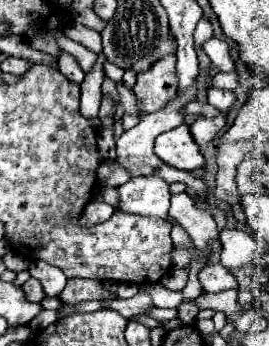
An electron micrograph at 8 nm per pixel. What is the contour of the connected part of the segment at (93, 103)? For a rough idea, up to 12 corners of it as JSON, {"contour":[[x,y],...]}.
{"contour":[[102,52],[82,88],[80,112],[96,116],[100,108],[100,84],[104,78]]}

